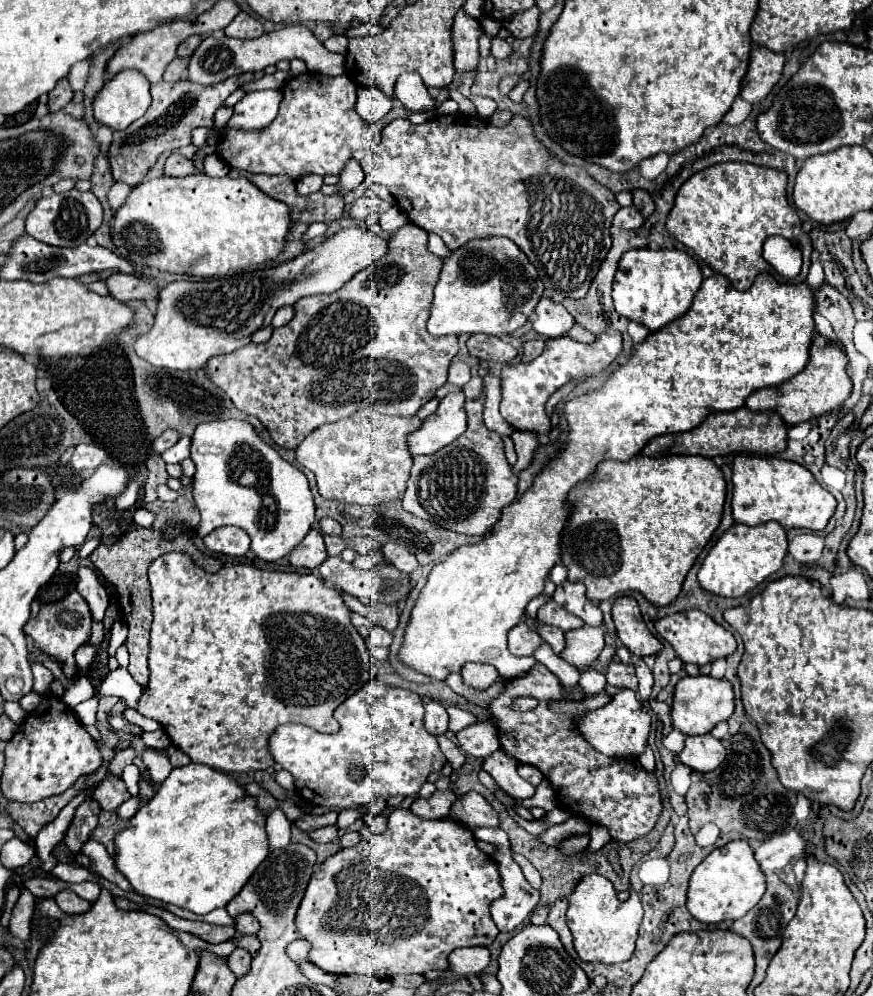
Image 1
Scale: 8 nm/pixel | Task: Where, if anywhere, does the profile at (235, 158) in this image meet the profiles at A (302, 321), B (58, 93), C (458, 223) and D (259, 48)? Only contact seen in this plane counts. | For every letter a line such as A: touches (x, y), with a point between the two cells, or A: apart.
A: apart
B: apart
C: touches (379, 141)
D: touches (325, 74)

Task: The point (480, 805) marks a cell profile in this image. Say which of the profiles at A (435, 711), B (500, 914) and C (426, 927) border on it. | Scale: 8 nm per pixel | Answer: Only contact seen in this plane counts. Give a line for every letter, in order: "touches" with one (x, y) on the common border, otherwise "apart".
A: apart
B: touches (485, 826)
C: touches (460, 823)

